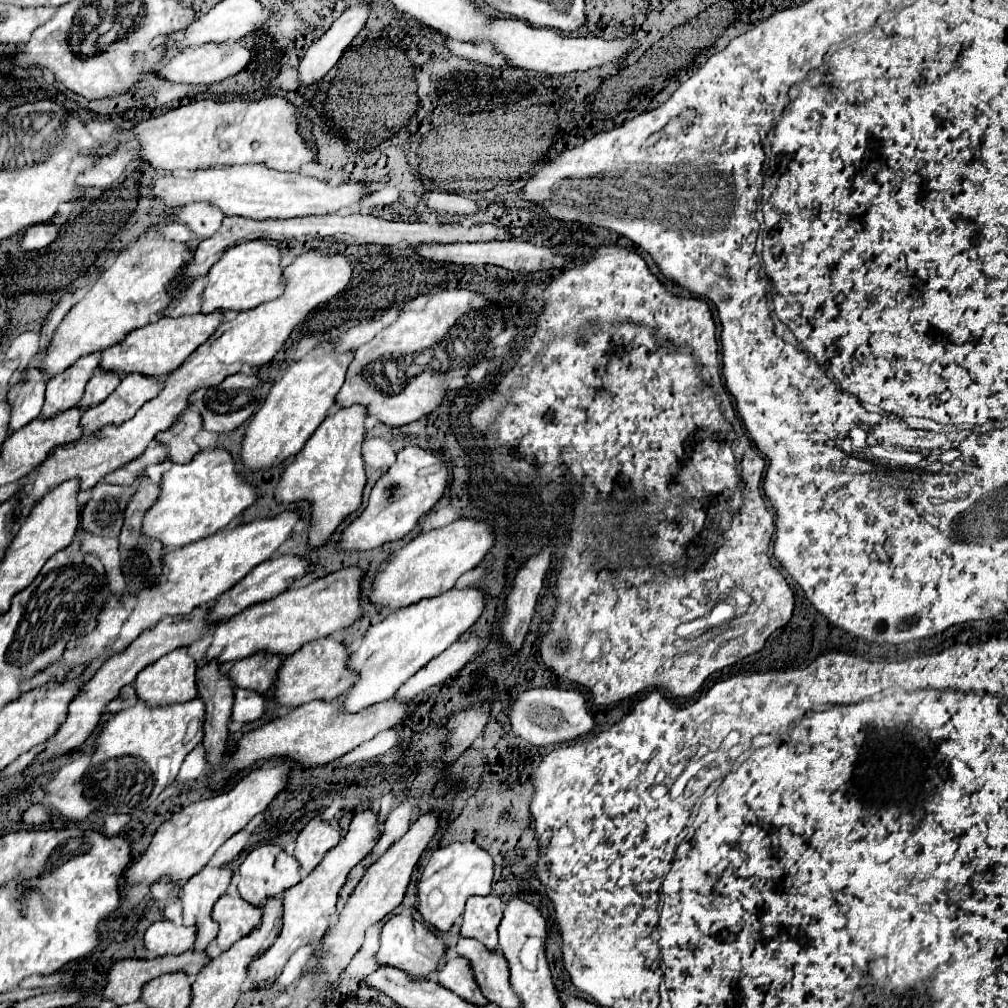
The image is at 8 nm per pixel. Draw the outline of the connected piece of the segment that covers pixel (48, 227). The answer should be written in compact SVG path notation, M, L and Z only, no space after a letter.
M43 223L43 225L33 225L25 231L25 237L21 241L21 247L25 251L39 251L49 247L55 239L59 237L59 229L53 223Z

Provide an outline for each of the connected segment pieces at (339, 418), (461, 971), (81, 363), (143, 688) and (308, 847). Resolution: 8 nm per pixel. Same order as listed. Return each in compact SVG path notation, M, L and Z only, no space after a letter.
M363 405L339 407L335 413L331 413L309 437L305 447L297 453L295 461L287 465L275 489L277 501L311 501L315 519L309 529L311 547L323 545L337 529L337 525L361 505L361 495L365 487L365 463L361 455L361 445L365 441L365 419L367 409Z
M453 957L445 963L443 969L437 969L435 973L437 981L457 993L459 997L467 999L469 1003L475 1005L485 1005L485 995L477 989L477 981L473 981L473 969L469 969L465 957Z
M101 351L77 359L69 369L51 377L47 381L47 395L41 415L53 417L55 413L75 407L85 393L89 377L95 373L95 369L99 369L99 361L101 361Z
M187 647L175 649L173 653L157 659L153 665L147 665L145 671L141 671L135 679L137 695L147 701L149 705L169 705L169 703L183 703L197 695L197 681L195 681L197 665L195 659L187 653Z
M319 813L299 833L293 855L305 867L305 871L311 873L317 867L317 863L321 863L325 853L339 843L339 839L341 839L339 823L335 819L325 821Z

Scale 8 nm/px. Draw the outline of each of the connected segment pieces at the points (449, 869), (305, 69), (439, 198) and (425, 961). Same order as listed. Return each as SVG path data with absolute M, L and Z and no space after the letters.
M453 843L449 847L437 849L419 879L417 897L419 911L425 917L425 921L429 921L441 931L447 931L461 917L467 897L491 893L495 873L493 869L495 869L493 857L475 843Z
M369 3L351 5L329 27L329 31L307 49L307 53L299 65L301 87L307 87L307 85L315 83L317 79L321 79L337 63L337 59L343 55L345 47L363 29L363 25L369 17L369 11L371 11Z
M429 191L425 195L425 203L439 211L439 213L455 213L455 215L471 215L471 213L479 213L479 203L463 197L463 195L455 195L455 193L437 193L437 191Z
M397 913L389 917L381 931L381 945L375 955L379 965L393 965L397 969L407 971L413 977L427 977L431 971L437 969L439 959L445 953L445 945L441 939L437 939L421 921L417 921L413 915Z

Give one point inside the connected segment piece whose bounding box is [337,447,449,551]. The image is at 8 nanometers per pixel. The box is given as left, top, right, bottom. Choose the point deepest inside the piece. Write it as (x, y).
(413, 486)

